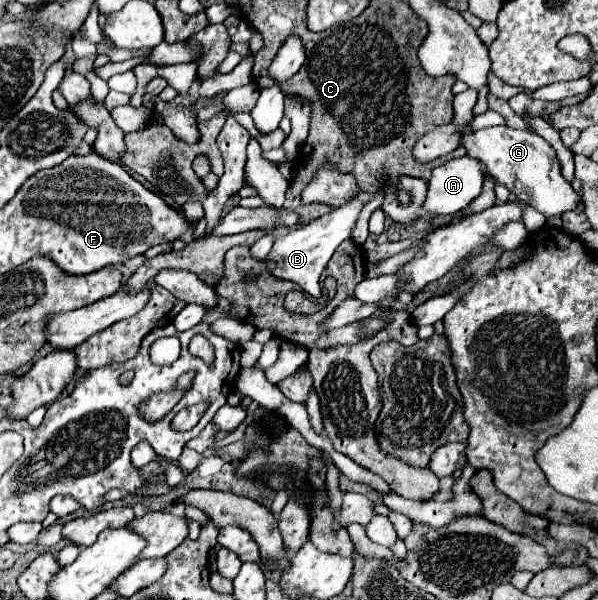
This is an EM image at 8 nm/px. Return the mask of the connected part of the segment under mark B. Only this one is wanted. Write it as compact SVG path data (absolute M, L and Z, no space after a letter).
M356 198L352 200L350 204L334 210L334 212L328 212L326 216L318 218L318 220L312 220L308 222L306 226L298 226L298 228L290 228L288 234L276 238L272 250L270 250L270 256L264 260L264 266L266 266L266 272L272 274L274 278L280 278L280 280L290 280L290 282L296 282L310 298L320 298L322 294L322 288L320 288L320 274L322 270L326 268L328 260L332 258L334 250L350 238L350 232L356 224L356 218L360 214L360 210L364 208L364 198Z

